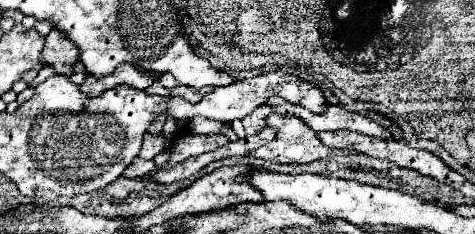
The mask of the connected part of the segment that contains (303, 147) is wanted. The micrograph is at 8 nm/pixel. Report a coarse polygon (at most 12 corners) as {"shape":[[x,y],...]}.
{"shape":[[272,113],[278,135],[252,157],[312,163],[336,155],[298,117]]}

